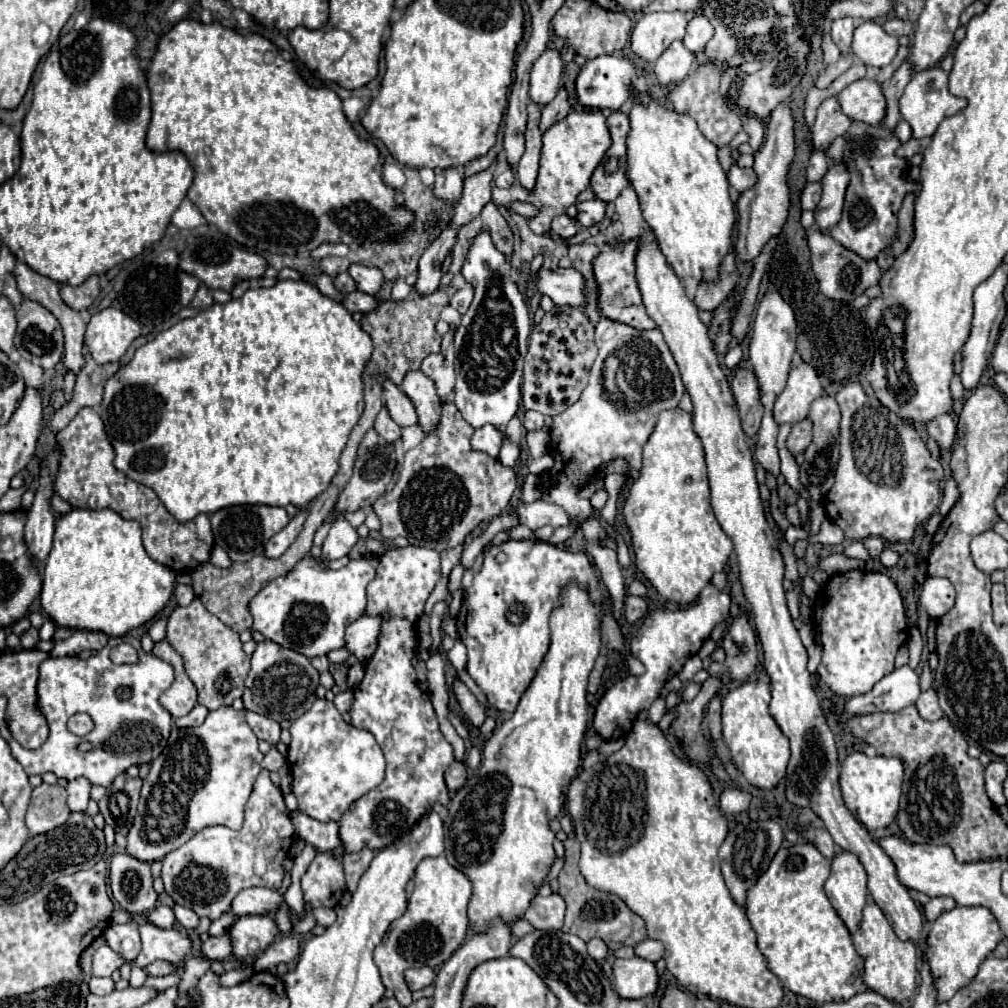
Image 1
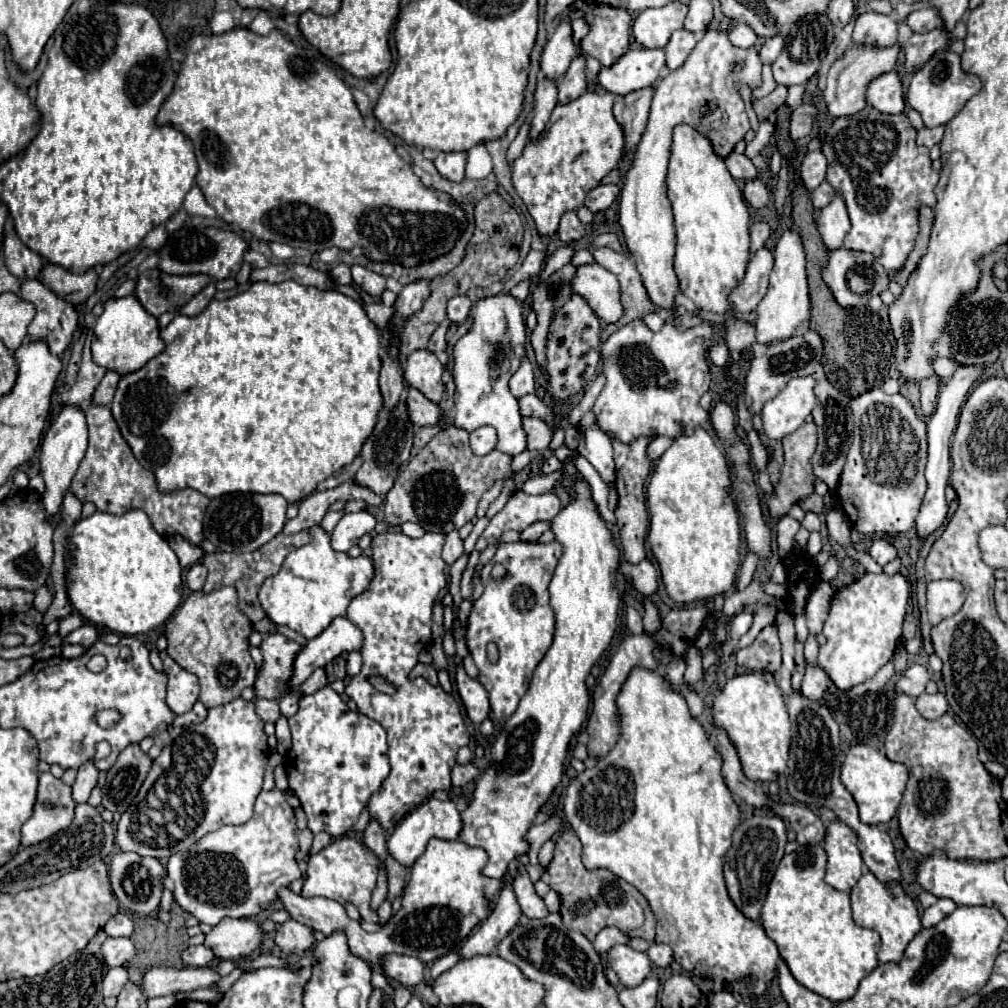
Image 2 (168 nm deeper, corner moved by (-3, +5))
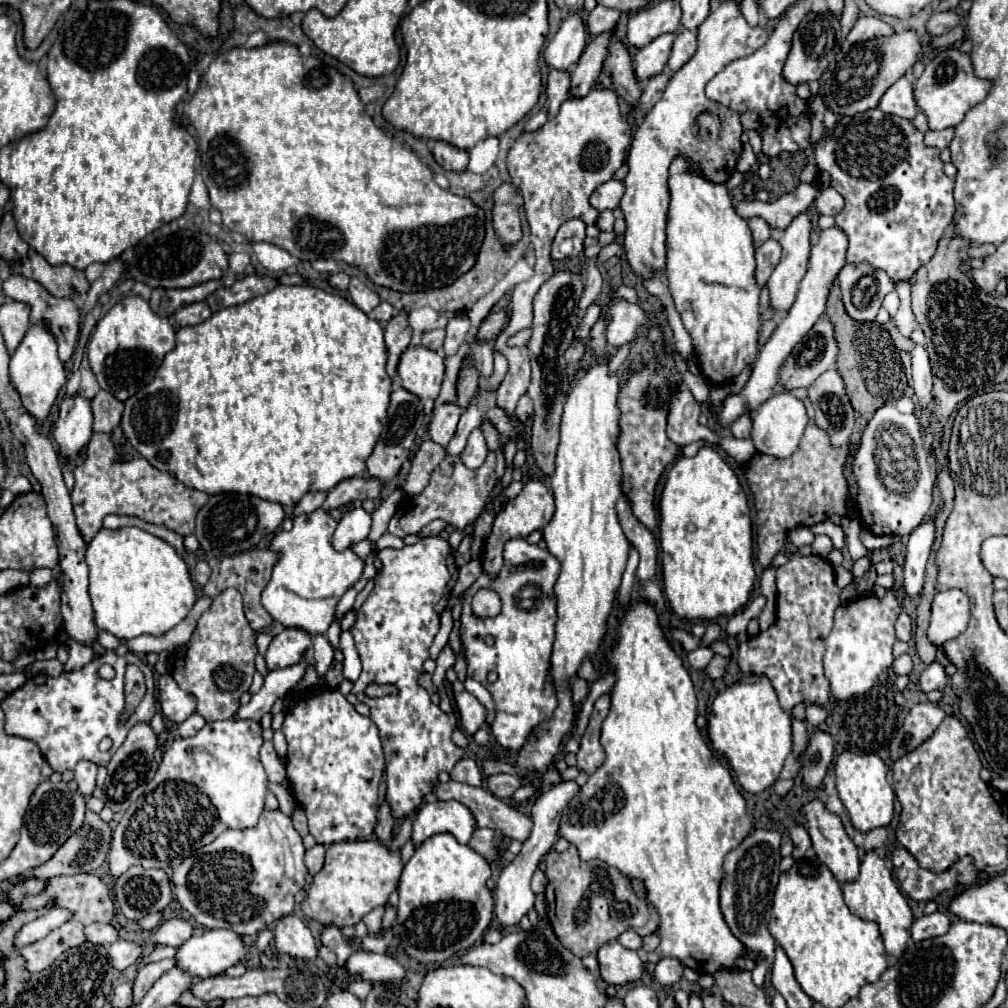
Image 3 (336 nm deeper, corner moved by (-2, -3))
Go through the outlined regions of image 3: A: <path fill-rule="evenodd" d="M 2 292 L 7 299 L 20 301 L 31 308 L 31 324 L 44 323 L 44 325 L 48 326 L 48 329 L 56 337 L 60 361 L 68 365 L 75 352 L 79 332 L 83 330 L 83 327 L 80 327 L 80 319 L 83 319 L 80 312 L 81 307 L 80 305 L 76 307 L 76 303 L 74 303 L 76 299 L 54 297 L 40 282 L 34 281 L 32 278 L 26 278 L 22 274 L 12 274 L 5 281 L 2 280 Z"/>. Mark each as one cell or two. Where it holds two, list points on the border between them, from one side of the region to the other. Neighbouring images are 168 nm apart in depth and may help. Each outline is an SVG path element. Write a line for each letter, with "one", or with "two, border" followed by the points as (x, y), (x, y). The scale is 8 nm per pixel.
A: one

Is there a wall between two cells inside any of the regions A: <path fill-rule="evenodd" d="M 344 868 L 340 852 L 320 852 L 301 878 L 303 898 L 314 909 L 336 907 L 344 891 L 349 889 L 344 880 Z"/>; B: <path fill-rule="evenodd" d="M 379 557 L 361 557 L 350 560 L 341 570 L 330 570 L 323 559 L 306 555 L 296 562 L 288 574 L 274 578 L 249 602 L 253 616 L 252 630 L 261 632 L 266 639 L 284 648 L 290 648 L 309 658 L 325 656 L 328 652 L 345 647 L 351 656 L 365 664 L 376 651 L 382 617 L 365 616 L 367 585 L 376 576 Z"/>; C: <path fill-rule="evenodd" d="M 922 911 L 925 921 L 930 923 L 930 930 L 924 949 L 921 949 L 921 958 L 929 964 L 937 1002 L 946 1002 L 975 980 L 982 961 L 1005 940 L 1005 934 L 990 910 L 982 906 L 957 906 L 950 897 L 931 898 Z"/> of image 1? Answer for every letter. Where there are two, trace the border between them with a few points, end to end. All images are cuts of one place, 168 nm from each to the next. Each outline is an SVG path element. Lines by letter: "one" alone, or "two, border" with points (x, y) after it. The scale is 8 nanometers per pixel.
A: one
B: two, border (363, 615), (354, 619), (345, 628), (345, 646)
C: two, border (956, 906), (944, 911), (930, 924)

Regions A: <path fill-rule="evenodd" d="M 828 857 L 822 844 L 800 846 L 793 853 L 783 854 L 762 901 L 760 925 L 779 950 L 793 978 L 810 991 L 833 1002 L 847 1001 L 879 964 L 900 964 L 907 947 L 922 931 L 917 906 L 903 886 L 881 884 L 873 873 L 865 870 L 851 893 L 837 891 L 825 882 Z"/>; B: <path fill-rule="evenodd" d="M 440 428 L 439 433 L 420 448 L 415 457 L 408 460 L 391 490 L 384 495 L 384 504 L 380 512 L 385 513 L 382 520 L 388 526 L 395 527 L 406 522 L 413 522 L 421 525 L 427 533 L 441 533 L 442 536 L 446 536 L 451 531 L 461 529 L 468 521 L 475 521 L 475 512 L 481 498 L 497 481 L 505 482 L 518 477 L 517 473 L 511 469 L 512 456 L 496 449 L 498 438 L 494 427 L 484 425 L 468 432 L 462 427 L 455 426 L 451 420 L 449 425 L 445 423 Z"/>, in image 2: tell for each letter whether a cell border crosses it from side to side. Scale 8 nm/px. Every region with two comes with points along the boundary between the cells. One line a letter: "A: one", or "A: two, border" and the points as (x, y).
A: two, border (849, 895), (851, 918), (859, 926), (871, 928), (879, 935), (876, 953), (879, 963)
B: two, border (470, 432), (468, 442), (470, 448), (476, 454), (482, 455), (493, 448), (495, 449)

